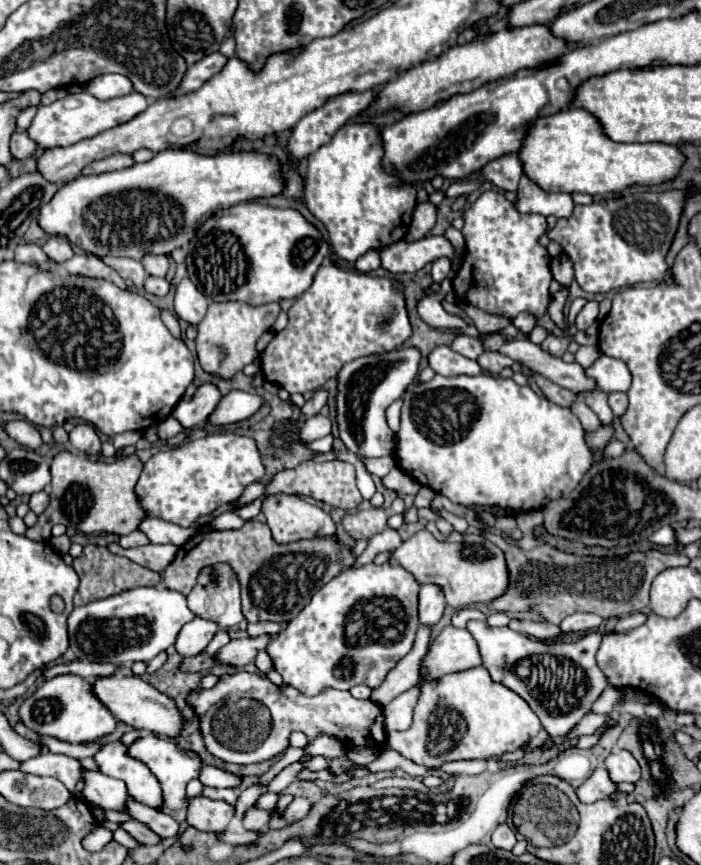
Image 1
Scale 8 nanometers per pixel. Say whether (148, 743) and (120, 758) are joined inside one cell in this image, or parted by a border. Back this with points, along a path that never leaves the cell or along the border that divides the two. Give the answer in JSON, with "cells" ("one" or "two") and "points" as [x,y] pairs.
{"cells":"two","points":[[129,746],[128,753],[142,761],[142,763],[145,763],[148,769],[160,780],[164,798],[164,804],[161,809]]}

